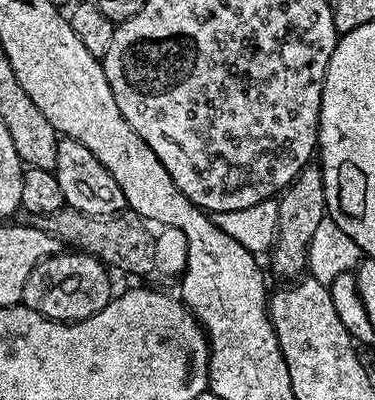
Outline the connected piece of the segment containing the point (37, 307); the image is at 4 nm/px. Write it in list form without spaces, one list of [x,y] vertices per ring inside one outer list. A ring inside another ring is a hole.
[[[58,252],[31,268],[27,284],[23,284],[21,302],[27,308],[56,322],[81,322],[95,316],[95,312],[103,309],[109,299],[114,297],[115,289],[109,283],[108,273],[110,271],[105,263],[94,258],[92,254]]]

